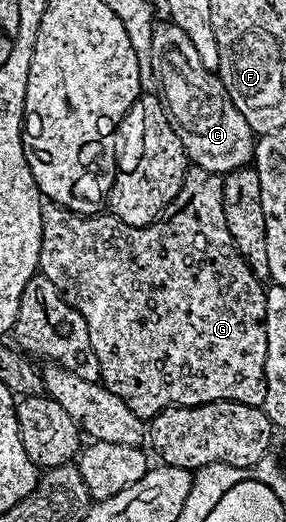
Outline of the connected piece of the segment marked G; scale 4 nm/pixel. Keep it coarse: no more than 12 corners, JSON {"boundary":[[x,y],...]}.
{"boundary":[[187,167],[153,224],[42,206],[38,272],[138,416],[265,405],[266,288]]}

